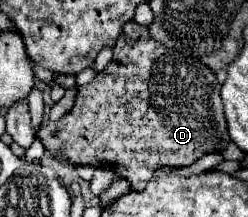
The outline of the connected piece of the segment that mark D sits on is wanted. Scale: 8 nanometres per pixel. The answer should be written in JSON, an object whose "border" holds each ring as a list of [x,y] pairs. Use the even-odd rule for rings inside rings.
{"border":[[[127,22],[113,48],[111,64],[99,72],[87,86],[77,90],[73,110],[59,122],[43,122],[37,138],[53,158],[65,158],[73,166],[91,166],[113,170],[125,178],[133,190],[143,190],[153,172],[161,166],[191,166],[207,152],[213,152],[221,138],[227,138],[227,124],[221,104],[221,84],[215,72],[195,62],[177,62],[175,54],[163,44],[153,44],[147,26]]]}

